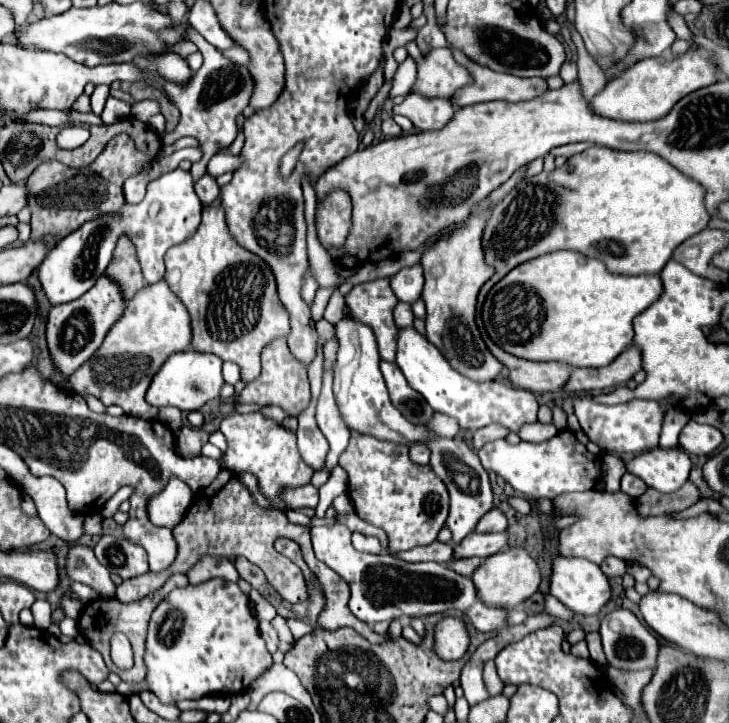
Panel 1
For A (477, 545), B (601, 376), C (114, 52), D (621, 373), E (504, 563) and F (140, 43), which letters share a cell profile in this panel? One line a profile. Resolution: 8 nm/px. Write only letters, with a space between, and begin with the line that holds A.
A
B D
C F
E

